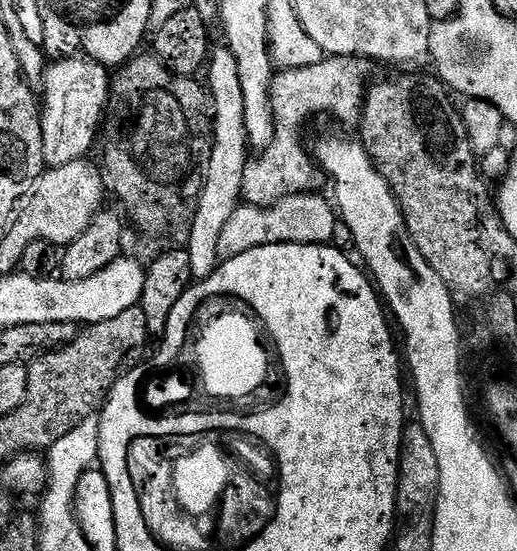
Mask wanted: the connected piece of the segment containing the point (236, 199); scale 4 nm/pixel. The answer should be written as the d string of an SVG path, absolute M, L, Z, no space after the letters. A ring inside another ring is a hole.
M227 47L214 48L210 52L207 73L207 92L211 98L211 116L213 118L213 150L211 163L204 170L205 186L197 197L197 210L193 213L193 222L189 225L187 248L191 255L191 271L194 278L204 279L217 270L221 261L219 238L227 219L242 204L241 188L243 175L251 155L251 146L245 116L243 115L243 87L239 84L239 63Z

